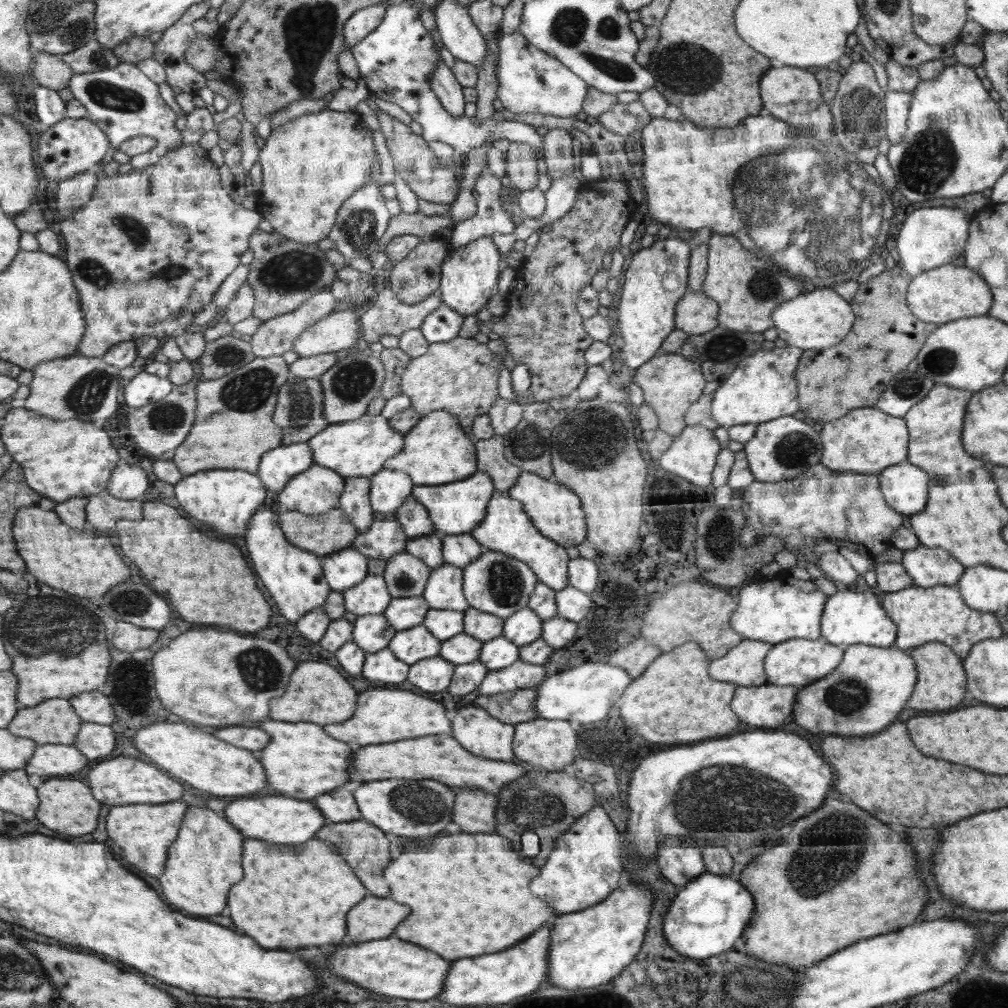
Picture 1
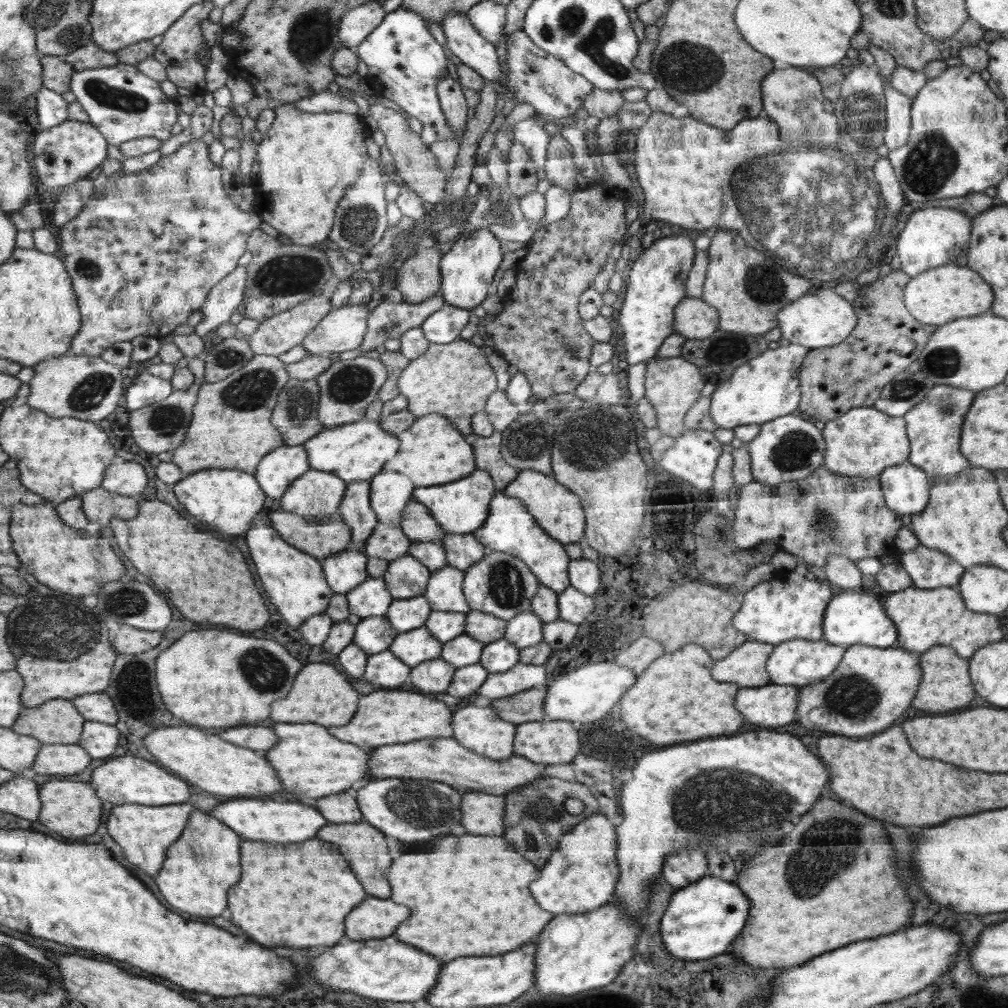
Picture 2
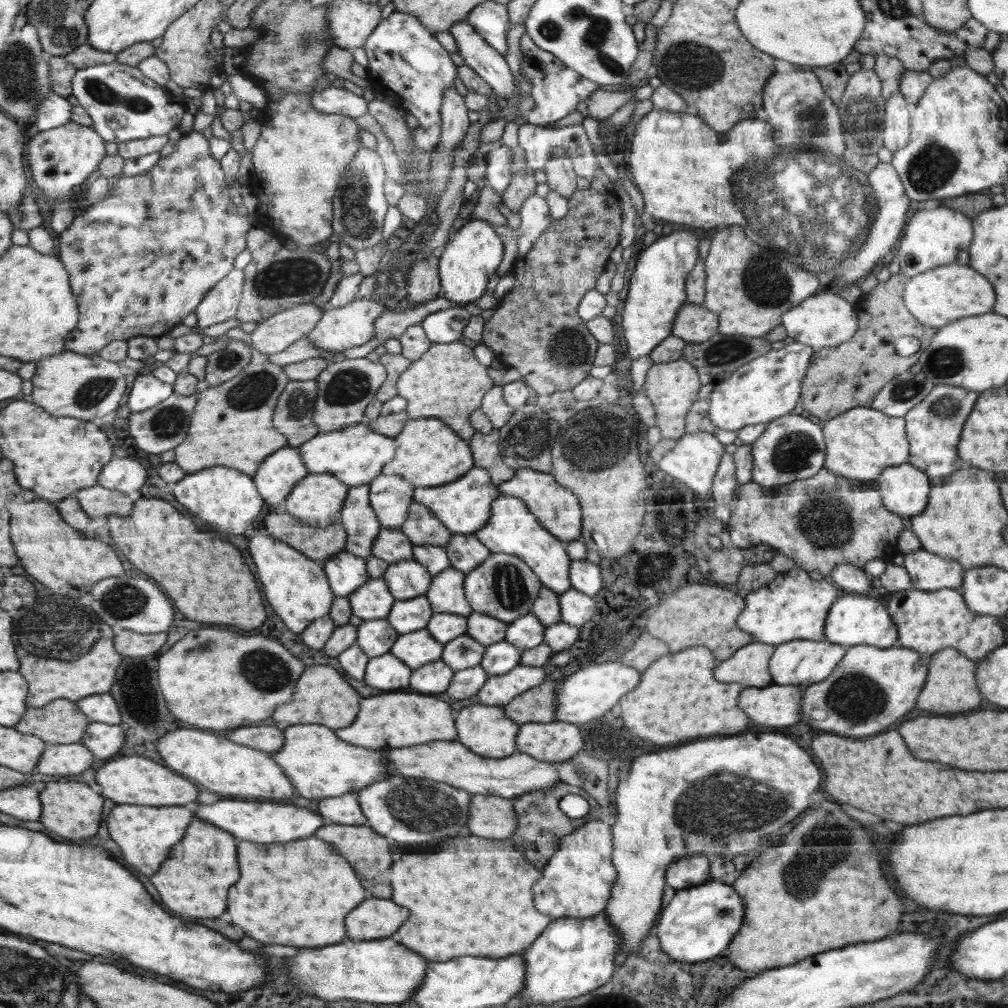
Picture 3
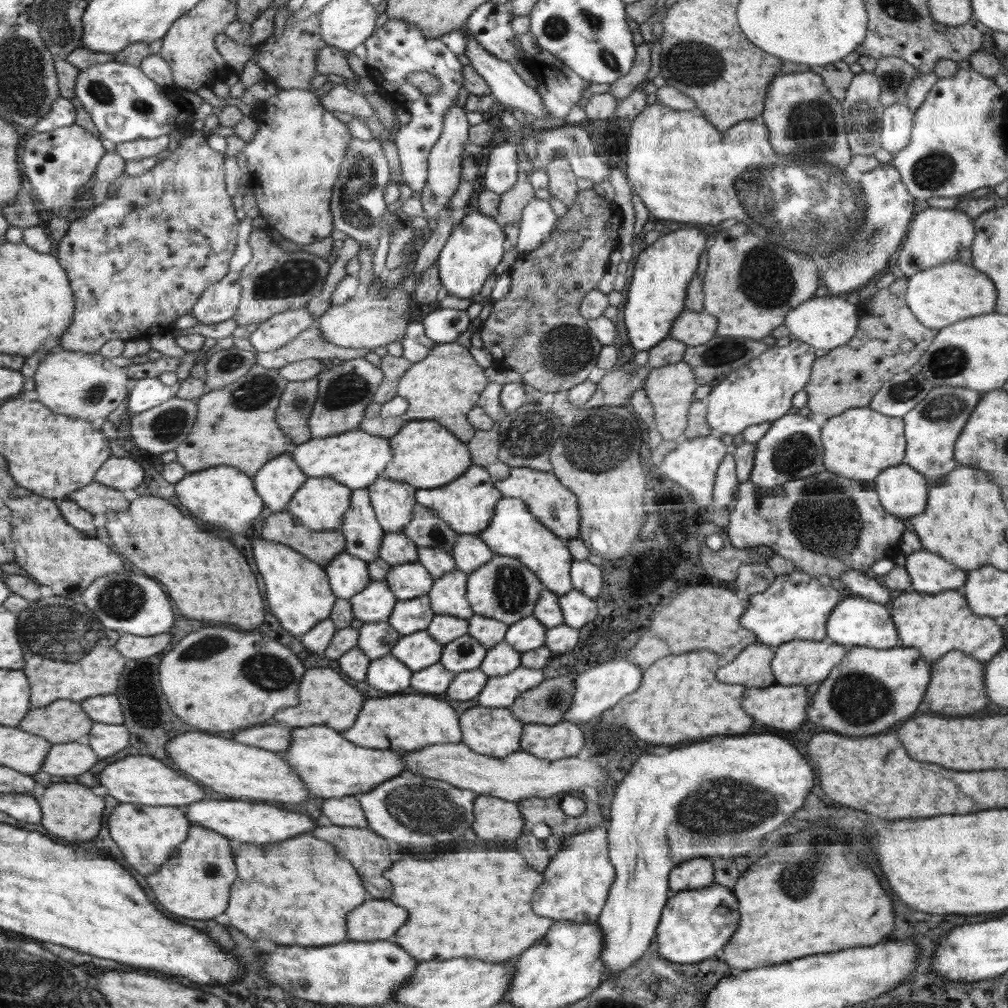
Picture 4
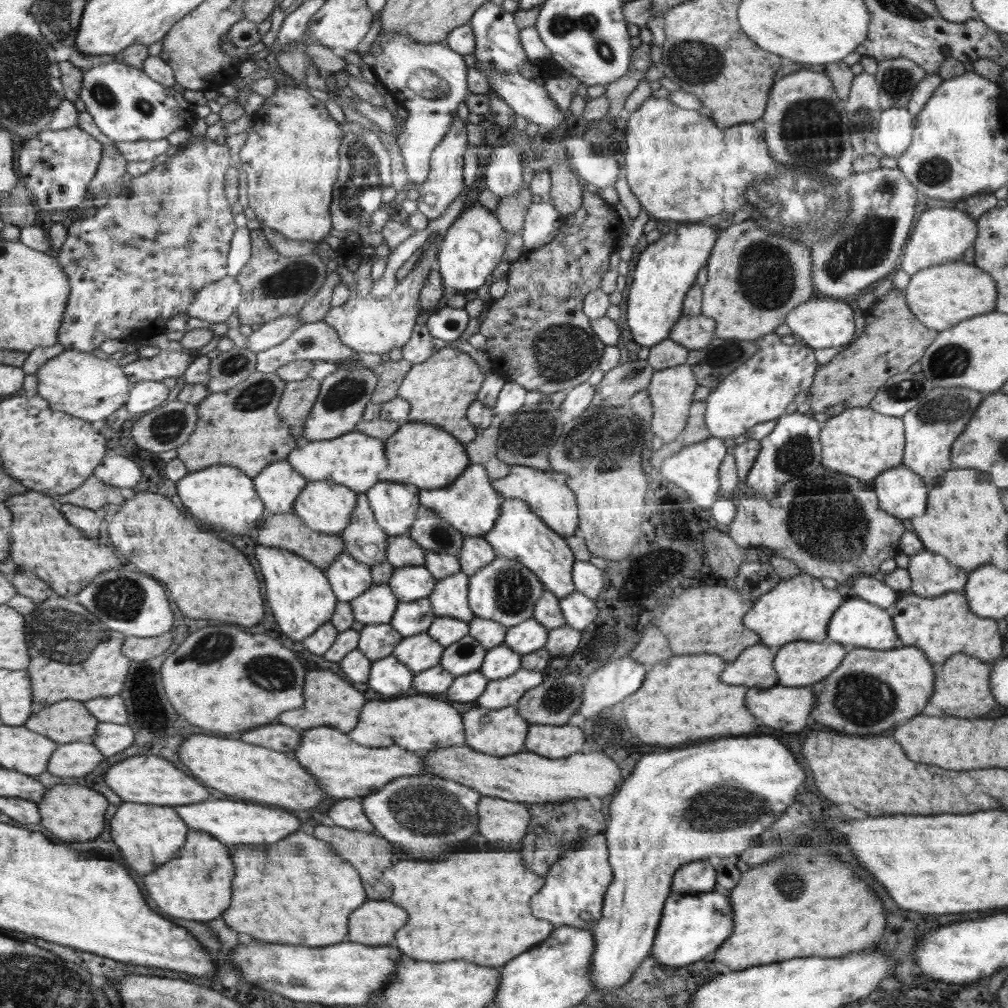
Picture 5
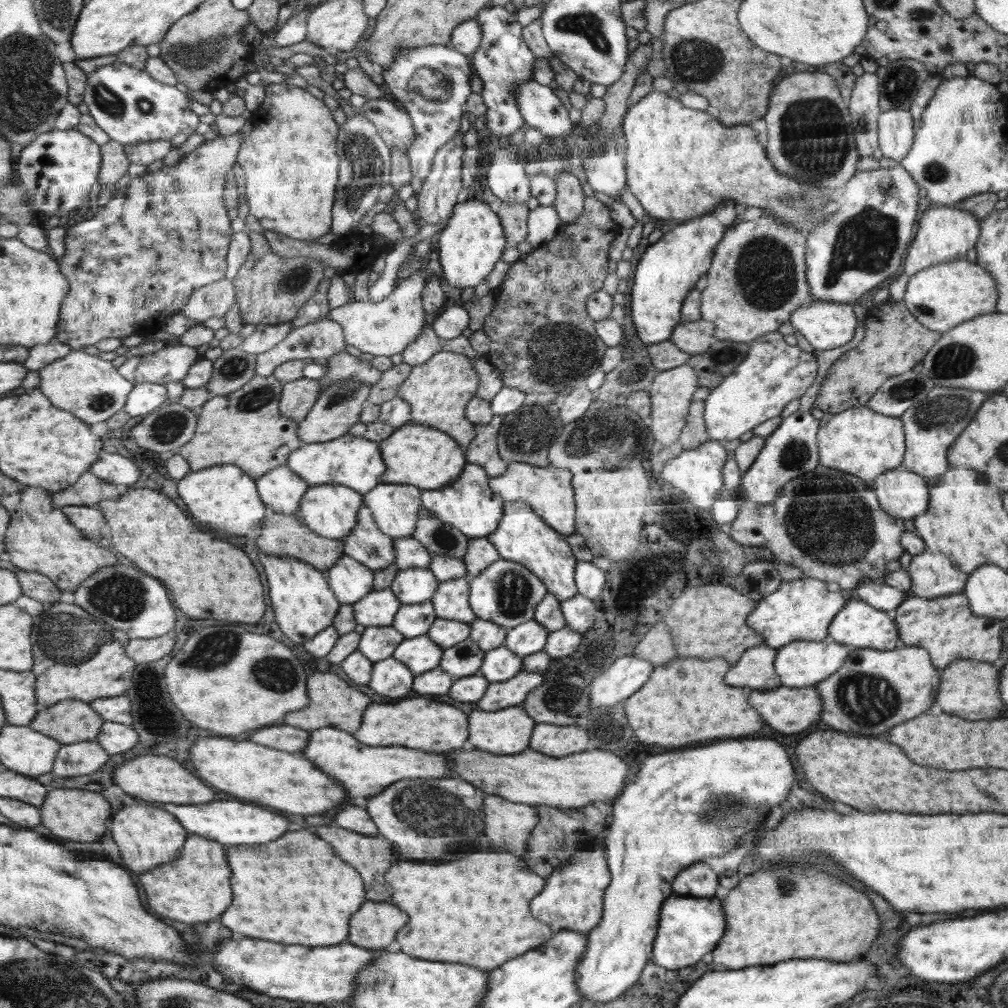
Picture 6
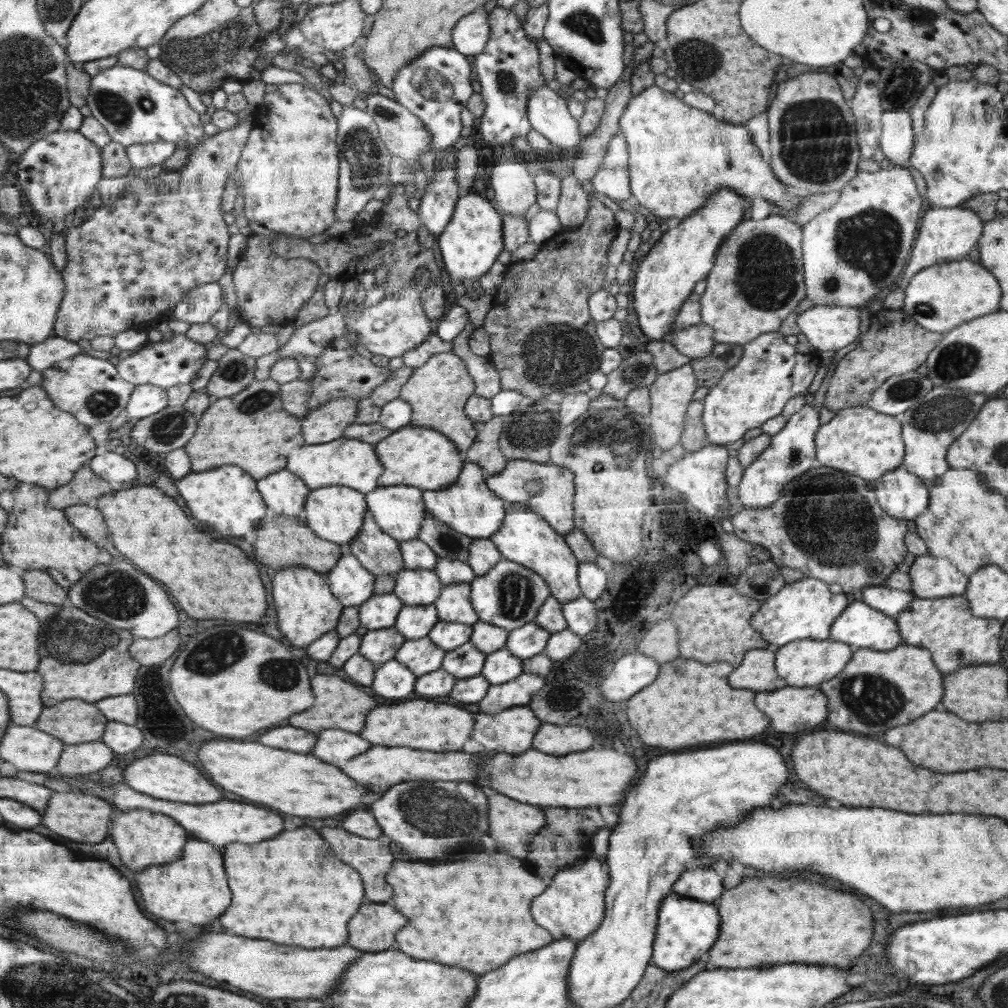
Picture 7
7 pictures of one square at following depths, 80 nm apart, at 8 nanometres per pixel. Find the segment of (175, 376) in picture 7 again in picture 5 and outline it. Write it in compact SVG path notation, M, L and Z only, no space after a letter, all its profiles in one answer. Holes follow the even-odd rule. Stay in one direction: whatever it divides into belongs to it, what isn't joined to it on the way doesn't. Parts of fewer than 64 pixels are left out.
M163 352L154 358L140 359L122 367L122 370L133 382L154 381L163 382L166 378L180 376L192 358L184 352Z

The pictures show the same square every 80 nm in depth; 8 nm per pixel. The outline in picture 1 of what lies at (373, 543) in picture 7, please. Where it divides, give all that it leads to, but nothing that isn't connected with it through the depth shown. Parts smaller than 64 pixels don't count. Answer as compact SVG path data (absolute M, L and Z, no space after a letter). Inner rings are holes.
M346 477L346 494L342 494L342 510L348 514L350 522L353 523L360 533L363 533L373 521L373 508L369 499L371 482L368 477Z

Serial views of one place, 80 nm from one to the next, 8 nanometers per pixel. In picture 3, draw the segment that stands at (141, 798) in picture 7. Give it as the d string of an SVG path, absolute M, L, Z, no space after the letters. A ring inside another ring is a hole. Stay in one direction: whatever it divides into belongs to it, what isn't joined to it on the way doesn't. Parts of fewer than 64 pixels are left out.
M220 800L212 806L200 806L196 810L198 818L216 824L218 828L234 834L242 840L252 840L260 844L268 842L290 842L298 838L312 836L318 828L322 828L322 818L308 808L298 808L290 804L274 804L274 802L254 802L254 800Z

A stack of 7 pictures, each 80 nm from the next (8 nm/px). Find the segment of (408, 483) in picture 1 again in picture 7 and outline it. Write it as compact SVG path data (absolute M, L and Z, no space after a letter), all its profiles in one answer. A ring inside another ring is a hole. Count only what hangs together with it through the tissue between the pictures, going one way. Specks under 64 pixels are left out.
M386 486L367 494L366 501L382 532L398 541L409 541L418 538L428 515L424 494L416 486Z

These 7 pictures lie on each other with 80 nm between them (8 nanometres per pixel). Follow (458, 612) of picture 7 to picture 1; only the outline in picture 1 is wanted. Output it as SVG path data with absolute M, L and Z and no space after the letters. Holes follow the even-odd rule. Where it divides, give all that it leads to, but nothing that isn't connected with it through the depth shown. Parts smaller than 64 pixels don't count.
M446 562L432 568L421 595L431 608L438 610L464 612L470 607L463 593L463 568Z

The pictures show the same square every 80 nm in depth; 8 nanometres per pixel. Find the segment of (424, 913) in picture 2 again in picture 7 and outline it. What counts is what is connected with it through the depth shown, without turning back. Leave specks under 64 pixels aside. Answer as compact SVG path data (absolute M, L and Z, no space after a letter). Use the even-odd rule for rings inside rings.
M478 852L468 860L448 862L448 864L422 864L422 862L398 862L385 876L386 882L398 890L394 896L394 906L410 918L410 926L398 934L400 951L418 960L434 960L448 966L460 966L482 976L506 965L510 958L524 952L532 953L549 945L555 938L545 927L532 922L530 902L546 890L546 882L532 872L528 872L522 860L510 854L484 854Z

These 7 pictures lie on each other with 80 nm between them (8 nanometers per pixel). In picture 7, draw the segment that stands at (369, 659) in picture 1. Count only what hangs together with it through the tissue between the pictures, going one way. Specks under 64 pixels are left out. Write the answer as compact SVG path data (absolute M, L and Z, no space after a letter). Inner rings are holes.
M394 659L376 665L371 688L377 695L380 694L384 698L406 698L416 690L416 676L405 663Z

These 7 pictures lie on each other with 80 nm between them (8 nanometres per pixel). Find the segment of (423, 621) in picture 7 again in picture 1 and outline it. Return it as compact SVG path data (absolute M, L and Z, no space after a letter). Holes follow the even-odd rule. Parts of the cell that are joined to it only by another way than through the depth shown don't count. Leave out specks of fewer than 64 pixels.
M422 595L410 598L393 598L384 615L398 631L422 625L431 607Z

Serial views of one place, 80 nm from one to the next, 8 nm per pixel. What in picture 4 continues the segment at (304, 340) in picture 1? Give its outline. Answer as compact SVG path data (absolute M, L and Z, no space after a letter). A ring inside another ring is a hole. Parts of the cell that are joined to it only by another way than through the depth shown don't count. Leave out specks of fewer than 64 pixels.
M391 289L386 295L370 295L362 300L350 299L346 304L331 306L322 316L317 318L316 325L321 330L321 336L328 342L333 342L338 346L346 348L368 348L373 352L380 346L389 345L390 342L400 342L405 336L406 327L410 324L411 318L408 315L410 310L410 293L405 289Z

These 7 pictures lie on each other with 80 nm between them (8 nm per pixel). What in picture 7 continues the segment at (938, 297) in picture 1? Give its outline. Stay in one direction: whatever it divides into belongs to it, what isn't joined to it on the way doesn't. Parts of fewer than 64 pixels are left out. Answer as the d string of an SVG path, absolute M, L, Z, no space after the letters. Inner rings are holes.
M960 259L942 266L929 266L916 273L905 288L904 307L920 326L932 332L949 332L984 314L999 310L1002 298L998 279L981 263Z

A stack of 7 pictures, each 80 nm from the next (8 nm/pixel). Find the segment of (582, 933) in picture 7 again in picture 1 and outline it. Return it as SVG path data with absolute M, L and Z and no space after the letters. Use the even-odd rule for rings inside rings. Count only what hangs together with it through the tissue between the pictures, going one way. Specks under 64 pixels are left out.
M594 805L559 836L542 874L534 878L534 894L538 894L538 898L542 898L558 915L577 913L598 905L620 887L622 846L609 813L600 805Z

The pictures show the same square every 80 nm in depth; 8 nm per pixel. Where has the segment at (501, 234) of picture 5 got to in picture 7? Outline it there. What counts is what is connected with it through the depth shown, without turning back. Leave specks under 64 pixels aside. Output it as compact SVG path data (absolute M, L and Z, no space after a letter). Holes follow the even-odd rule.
M471 190L458 199L450 222L436 238L452 284L455 286L465 280L478 281L502 252L502 218L487 198Z

